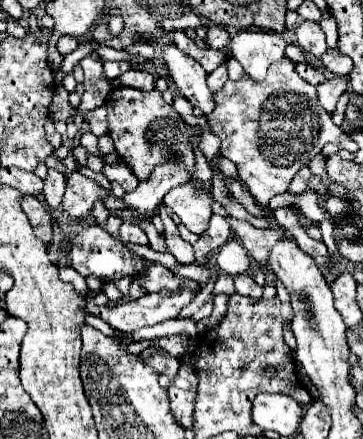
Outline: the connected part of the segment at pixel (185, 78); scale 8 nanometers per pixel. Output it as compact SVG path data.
M164 45L162 57L182 97L186 97L194 107L204 113L204 117L208 117L214 111L214 97L206 85L208 73L200 65L192 63L190 57L186 57L176 45Z

